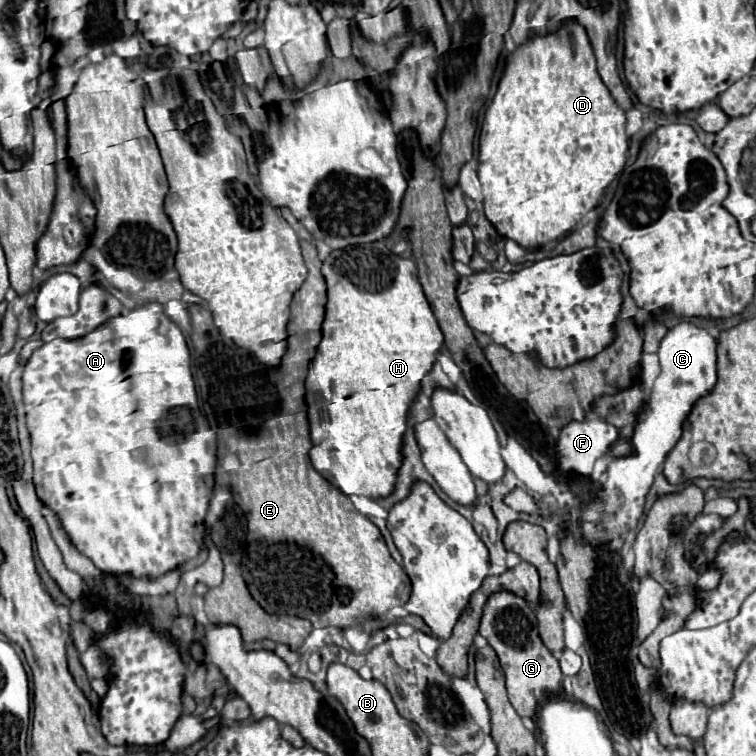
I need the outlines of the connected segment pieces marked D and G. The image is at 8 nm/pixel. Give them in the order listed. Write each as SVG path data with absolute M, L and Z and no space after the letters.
M566 22L556 34L546 34L546 36L532 36L526 44L518 46L510 56L508 64L504 70L504 76L498 84L496 96L492 104L486 110L484 124L480 130L480 156L478 156L478 178L482 182L482 194L484 194L484 214L488 222L496 228L496 232L504 238L514 240L526 250L538 250L544 244L556 242L570 234L578 222L600 202L606 186L616 178L616 174L624 168L626 164L626 154L628 154L628 134L626 134L626 112L614 102L610 96L608 88L598 76L596 70L596 58L590 46L590 40L586 36L586 30L576 24L576 22Z
M512 592L492 594L486 602L484 616L480 622L480 634L490 642L500 658L500 666L506 674L506 688L512 706L520 716L536 718L536 710L542 698L548 694L562 692L562 670L554 654L544 646L538 636L536 614L524 598L514 596Z

